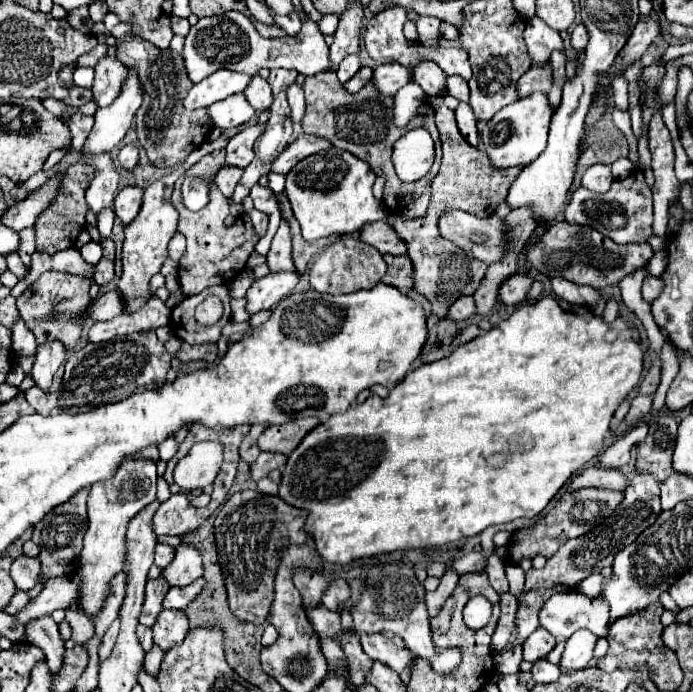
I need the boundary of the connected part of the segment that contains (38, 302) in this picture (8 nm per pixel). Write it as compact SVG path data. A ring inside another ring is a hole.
M44 272L32 286L28 286L16 298L16 306L22 320L34 332L38 344L44 344L48 340L62 340L70 350L80 338L82 322L84 322L82 314L92 302L88 290L90 290L90 280L84 276L66 274L66 272Z

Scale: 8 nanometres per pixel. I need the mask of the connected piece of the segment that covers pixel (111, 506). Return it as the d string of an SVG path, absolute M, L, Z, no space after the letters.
M128 458L106 482L96 482L88 496L88 532L84 534L84 548L80 554L82 574L82 608L94 618L100 614L104 598L108 594L108 582L124 566L124 536L130 518L144 506L156 500L156 464L152 460Z

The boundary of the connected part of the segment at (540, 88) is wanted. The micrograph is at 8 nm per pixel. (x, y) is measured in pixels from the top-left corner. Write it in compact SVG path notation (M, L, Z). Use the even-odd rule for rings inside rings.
M550 62L542 70L530 68L520 80L518 80L518 96L528 96L532 92L548 92L552 86L552 66Z

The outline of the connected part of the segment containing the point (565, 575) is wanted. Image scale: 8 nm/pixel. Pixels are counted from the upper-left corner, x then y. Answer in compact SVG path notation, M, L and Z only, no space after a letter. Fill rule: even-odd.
M636 474L636 476L632 476L628 490L624 492L622 504L618 506L618 510L614 510L614 514L610 514L610 520L606 520L600 526L596 526L594 530L590 530L590 534L582 534L582 538L568 540L552 558L548 558L548 562L542 570L530 568L526 572L524 590L518 596L518 610L516 610L516 628L522 634L514 640L510 650L498 652L494 656L496 670L502 674L518 674L520 672L518 666L522 662L522 640L528 638L528 634L536 630L538 610L542 608L542 602L546 602L546 598L550 598L556 592L566 592L566 590L576 588L576 584L580 584L588 576L600 572L602 568L612 566L614 554L618 554L618 550L622 550L628 542L634 542L646 528L650 528L654 524L654 520L660 516L660 512L662 510L660 510L658 480L650 474Z

